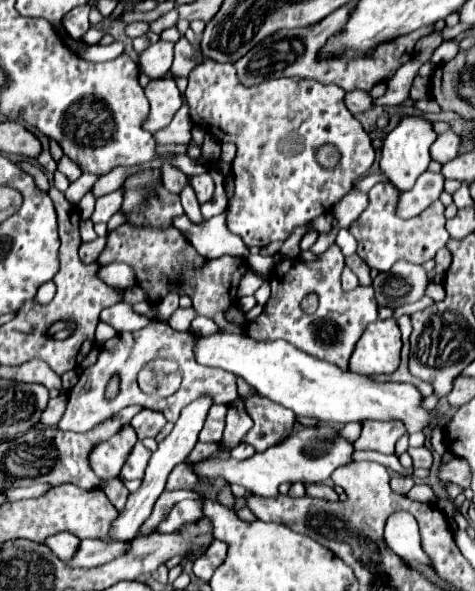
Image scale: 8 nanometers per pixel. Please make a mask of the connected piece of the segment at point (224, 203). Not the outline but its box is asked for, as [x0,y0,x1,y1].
[200,171,228,219]

